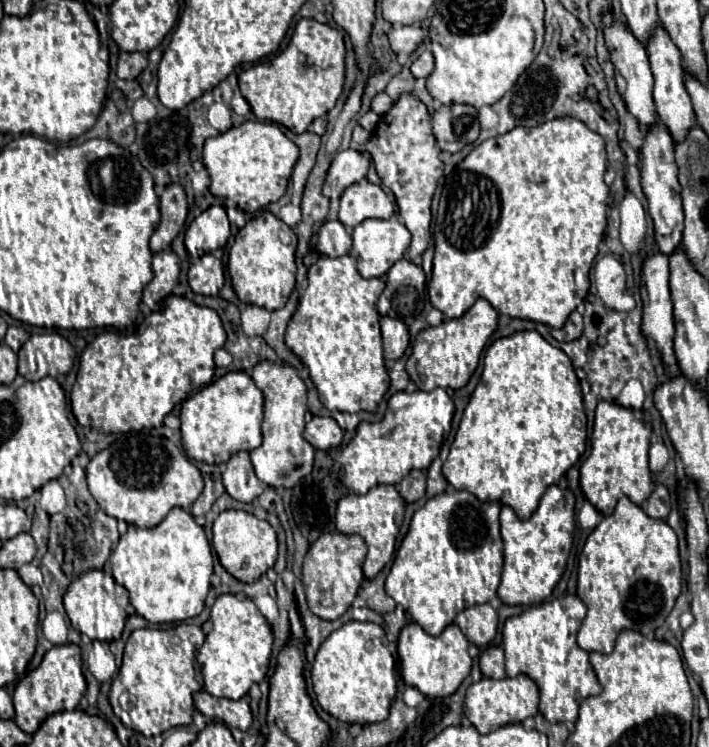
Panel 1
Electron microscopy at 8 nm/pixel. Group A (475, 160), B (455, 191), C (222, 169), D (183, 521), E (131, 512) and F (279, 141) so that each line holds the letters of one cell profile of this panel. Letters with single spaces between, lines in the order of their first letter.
A B
C F
D
E

